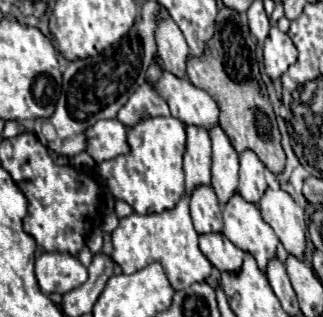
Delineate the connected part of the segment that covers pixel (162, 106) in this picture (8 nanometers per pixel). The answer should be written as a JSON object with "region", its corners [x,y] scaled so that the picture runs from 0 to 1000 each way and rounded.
{"region":[[[440,265],[402,315],[372,341],[359,379],[372,379],[384,397],[409,397],[433,385],[446,366],[520,366],[520,328],[489,290],[471,278],[471,265]]]}

